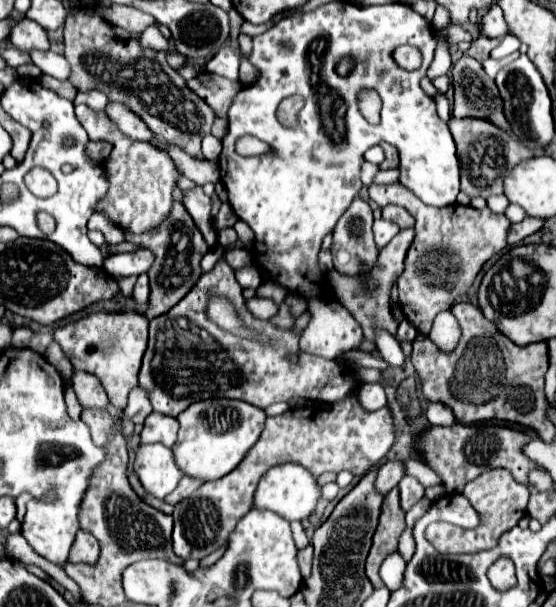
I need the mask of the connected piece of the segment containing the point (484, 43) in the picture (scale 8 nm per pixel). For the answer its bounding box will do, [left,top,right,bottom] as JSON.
[464,36,500,62]

